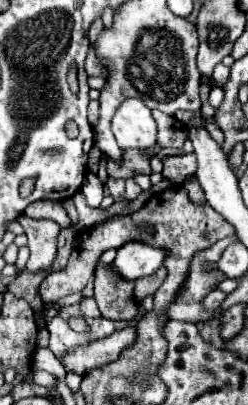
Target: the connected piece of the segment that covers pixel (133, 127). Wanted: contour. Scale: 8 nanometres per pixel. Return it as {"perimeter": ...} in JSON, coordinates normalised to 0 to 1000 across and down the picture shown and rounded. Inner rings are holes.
{"perimeter":[[[508,244],[452,289],[452,328],[484,368],[589,368],[629,358],[629,304],[565,244]]]}

